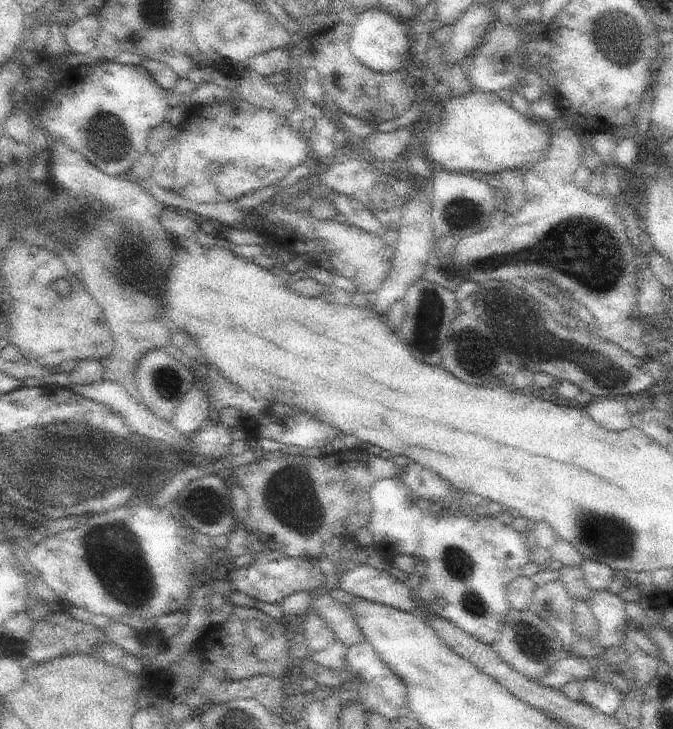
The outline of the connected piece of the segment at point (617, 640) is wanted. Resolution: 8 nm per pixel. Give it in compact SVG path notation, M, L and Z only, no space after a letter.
M609 590L592 591L589 607L599 624L599 639L604 649L624 646L624 642L629 639L625 634L625 630L628 629L626 624L630 618L626 612L627 603L622 596Z

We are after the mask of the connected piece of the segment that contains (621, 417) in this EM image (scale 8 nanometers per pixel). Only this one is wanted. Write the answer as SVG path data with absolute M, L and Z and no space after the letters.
M604 397L588 404L587 415L600 426L610 431L623 431L632 427L632 412L624 402L624 398Z

